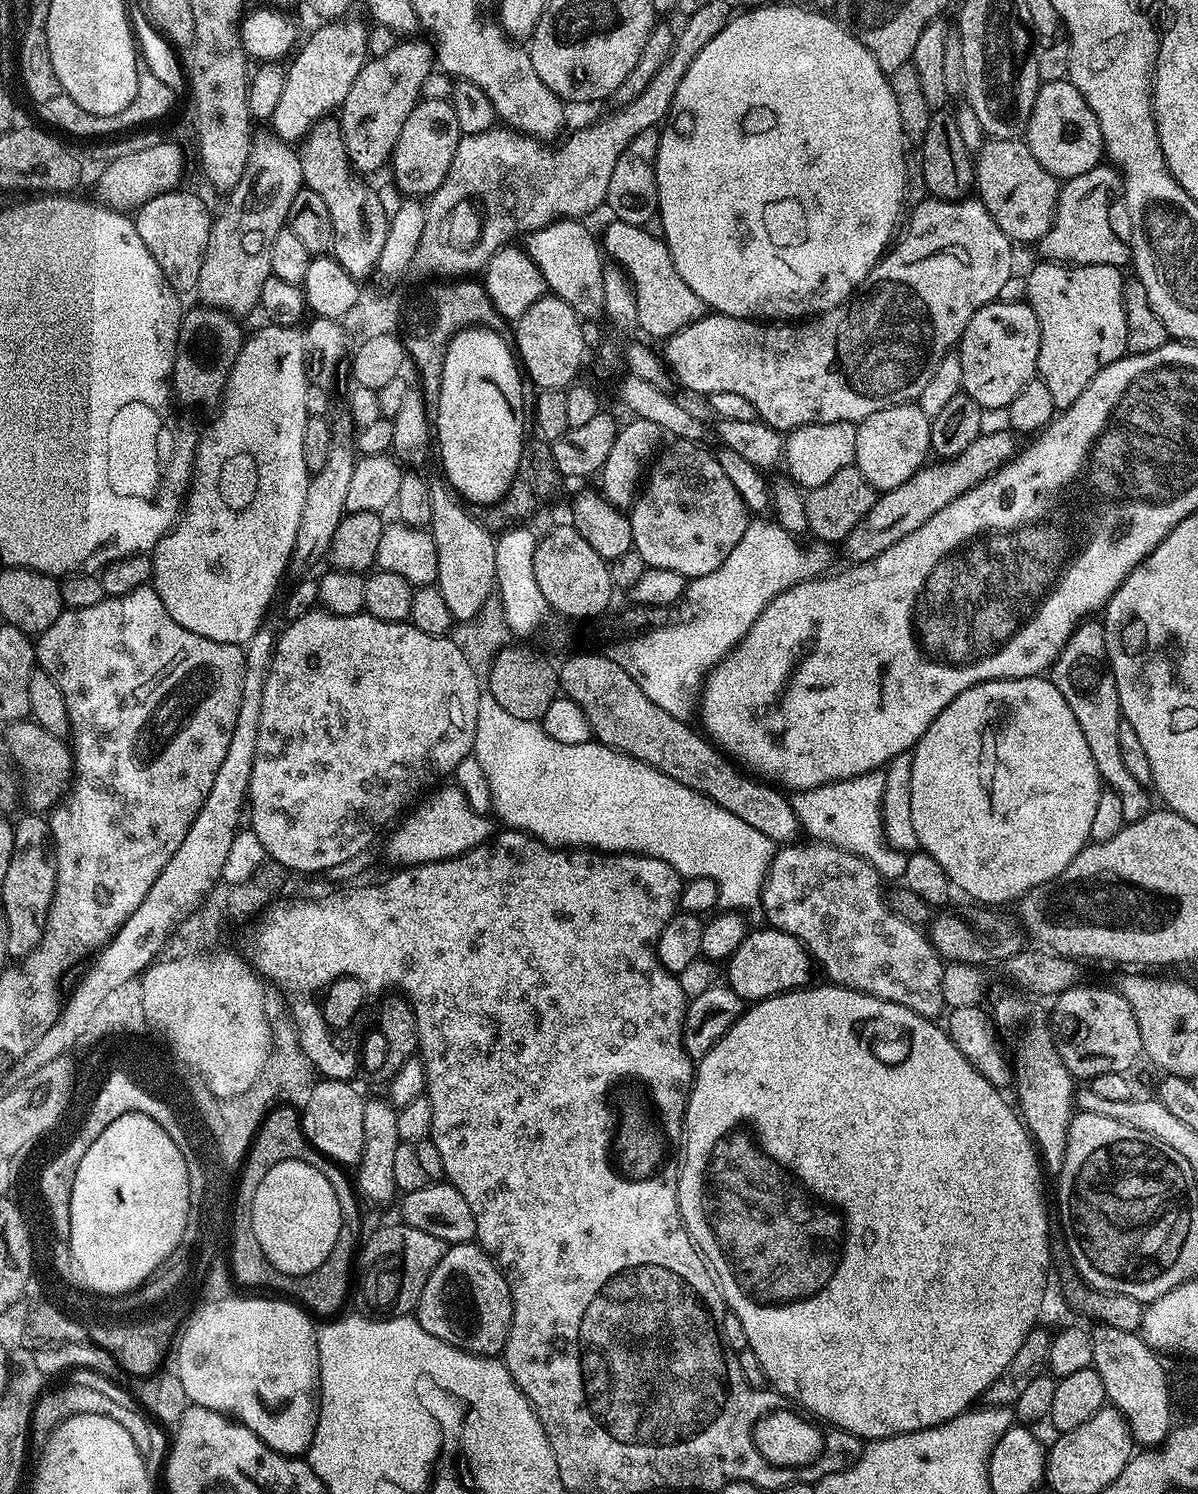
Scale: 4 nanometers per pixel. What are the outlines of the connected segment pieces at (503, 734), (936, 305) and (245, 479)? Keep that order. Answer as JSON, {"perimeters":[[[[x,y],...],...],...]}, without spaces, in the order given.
{"perimeters":[[[[487,694],[481,695],[478,702],[478,726],[474,738],[474,753],[479,765],[482,766],[482,773],[488,776],[489,790],[492,795],[491,811],[504,823],[501,825],[518,832],[526,832],[535,840],[549,844],[552,848],[567,848],[569,850],[582,848],[609,854],[653,856],[674,866],[674,870],[681,878],[706,876],[716,881],[720,886],[720,904],[725,909],[749,910],[748,908],[759,909],[761,907],[764,881],[768,879],[768,869],[772,867],[773,859],[778,851],[777,845],[773,844],[770,838],[766,838],[766,834],[762,834],[762,830],[754,830],[754,826],[750,826],[750,822],[742,822],[742,818],[738,818],[738,814],[730,814],[730,810],[726,810],[718,802],[714,802],[710,797],[703,796],[701,792],[696,792],[690,786],[659,772],[654,766],[599,742],[582,745],[558,742],[546,732],[540,722],[526,718],[514,718],[514,714],[504,710],[492,696]]],[[[925,198],[919,206],[911,209],[909,216],[912,217],[908,220],[908,229],[905,230],[900,245],[897,248],[895,245],[881,259],[880,263],[870,270],[868,277],[852,293],[847,302],[841,304],[838,308],[831,308],[830,311],[823,313],[815,322],[788,322],[781,326],[776,322],[761,322],[756,318],[743,320],[737,316],[705,314],[698,322],[686,326],[678,334],[667,337],[665,344],[668,345],[665,346],[664,352],[662,351],[662,356],[675,379],[677,376],[692,392],[711,394],[730,391],[748,398],[756,407],[759,419],[767,424],[769,428],[774,428],[781,434],[787,434],[793,428],[803,424],[825,424],[826,422],[842,422],[843,420],[859,422],[878,410],[888,408],[891,404],[907,404],[919,401],[922,390],[925,389],[931,376],[938,370],[939,363],[942,362],[944,356],[949,355],[959,345],[960,335],[966,330],[970,318],[974,318],[974,314],[978,314],[978,310],[982,310],[982,306],[995,304],[999,301],[1006,278],[1014,275],[1014,268],[1012,268],[1012,248],[1014,249],[1014,244],[1006,234],[1002,234],[1002,230],[998,230],[998,222],[994,222],[994,218],[990,218],[986,206],[976,198],[962,200]]],[[[265,325],[240,347],[224,388],[224,409],[198,439],[182,515],[150,553],[150,584],[162,598],[162,606],[170,610],[170,618],[202,638],[241,646],[261,631],[260,623],[276,596],[276,587],[289,571],[310,479],[306,458],[302,458],[302,430],[309,418],[306,390],[310,386],[304,332],[296,326]]]]}

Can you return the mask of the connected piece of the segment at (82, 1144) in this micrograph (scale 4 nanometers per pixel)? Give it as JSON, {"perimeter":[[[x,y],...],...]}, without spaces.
{"perimeter":[[[113,1076],[111,1084],[109,1084],[107,1088],[104,1088],[104,1092],[101,1094],[95,1094],[93,1101],[94,1103],[91,1103],[90,1106],[92,1116],[83,1117],[88,1124],[80,1124],[85,1129],[85,1133],[76,1130],[71,1135],[75,1143],[65,1143],[63,1145],[68,1152],[63,1152],[63,1156],[60,1156],[52,1167],[44,1164],[47,1172],[45,1172],[43,1178],[43,1192],[47,1197],[48,1204],[51,1205],[52,1214],[56,1219],[55,1228],[59,1229],[59,1234],[62,1237],[68,1232],[68,1195],[69,1188],[72,1187],[72,1178],[74,1174],[78,1174],[78,1162],[82,1162],[86,1150],[90,1150],[90,1145],[100,1137],[102,1130],[106,1130],[106,1126],[110,1126],[110,1122],[115,1122],[118,1118],[122,1118],[122,1114],[134,1114],[135,1112],[138,1114],[146,1114],[148,1112],[156,1112],[156,1116],[160,1116],[160,1120],[164,1120],[164,1124],[168,1124],[166,1134],[170,1134],[174,1146],[185,1143],[184,1136],[178,1131],[176,1123],[173,1123],[173,1119],[170,1118],[168,1111],[166,1111],[164,1107],[161,1107],[160,1104],[156,1104],[154,1100],[150,1100],[147,1094],[139,1092],[137,1087],[127,1082],[122,1076]]]}

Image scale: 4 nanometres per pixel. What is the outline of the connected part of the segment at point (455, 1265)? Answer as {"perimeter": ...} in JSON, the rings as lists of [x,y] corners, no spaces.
{"perimeter":[[[479,1243],[454,1244],[445,1251],[438,1266],[434,1266],[422,1290],[422,1298],[414,1309],[414,1315],[426,1331],[434,1334],[434,1338],[442,1338],[447,1344],[453,1344],[456,1348],[472,1352],[476,1356],[496,1358],[504,1351],[508,1331],[512,1325],[512,1295],[506,1278],[496,1267],[496,1261]]]}

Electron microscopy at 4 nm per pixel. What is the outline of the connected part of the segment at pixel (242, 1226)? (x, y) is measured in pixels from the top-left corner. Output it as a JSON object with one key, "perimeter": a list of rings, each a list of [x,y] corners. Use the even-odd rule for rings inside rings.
{"perimeter":[[[276,1106],[269,1111],[260,1123],[256,1137],[252,1145],[248,1147],[248,1154],[242,1161],[242,1167],[238,1181],[243,1187],[239,1193],[240,1206],[231,1213],[230,1221],[230,1248],[236,1252],[236,1269],[230,1272],[231,1279],[237,1280],[239,1287],[244,1290],[276,1289],[281,1294],[287,1294],[295,1298],[305,1309],[311,1310],[317,1317],[332,1318],[344,1304],[348,1296],[348,1279],[354,1276],[354,1257],[358,1252],[360,1236],[360,1204],[357,1189],[343,1167],[336,1161],[323,1156],[319,1150],[306,1138],[302,1116],[299,1111],[295,1112],[292,1106]],[[283,1160],[307,1160],[314,1165],[326,1178],[330,1178],[330,1186],[334,1186],[334,1194],[338,1194],[338,1202],[344,1217],[342,1218],[342,1230],[338,1234],[338,1242],[330,1254],[328,1261],[318,1270],[314,1270],[308,1276],[289,1276],[287,1279],[277,1268],[270,1266],[266,1254],[262,1254],[262,1246],[253,1238],[254,1226],[252,1225],[252,1210],[250,1202],[254,1202],[254,1190],[258,1190],[258,1182],[266,1178],[266,1174],[278,1162]]]}

